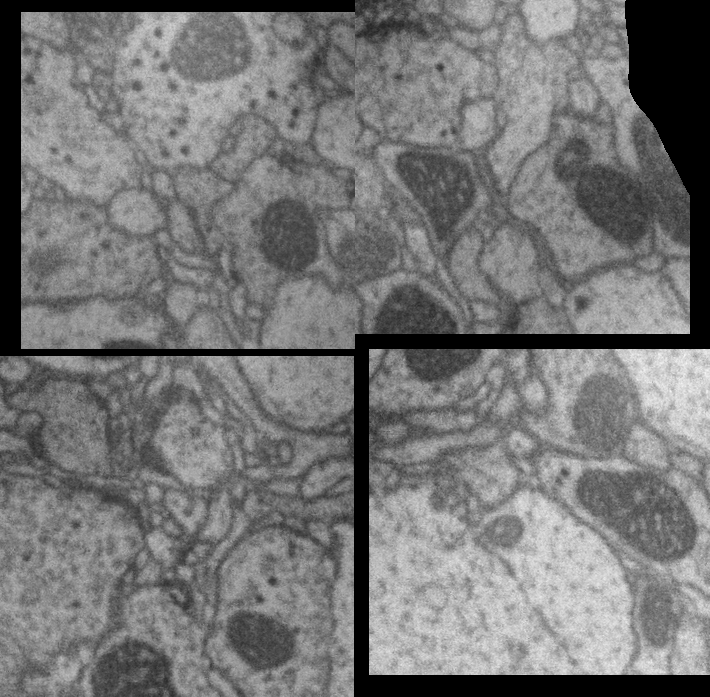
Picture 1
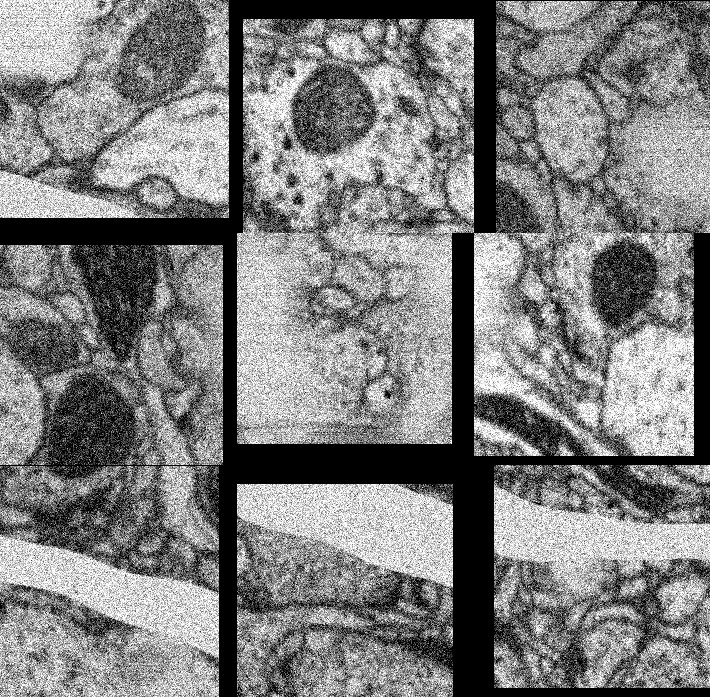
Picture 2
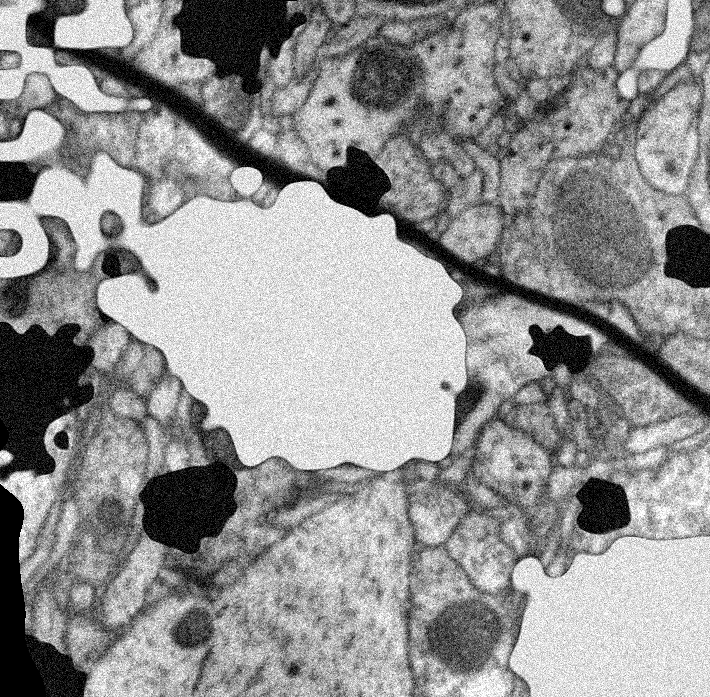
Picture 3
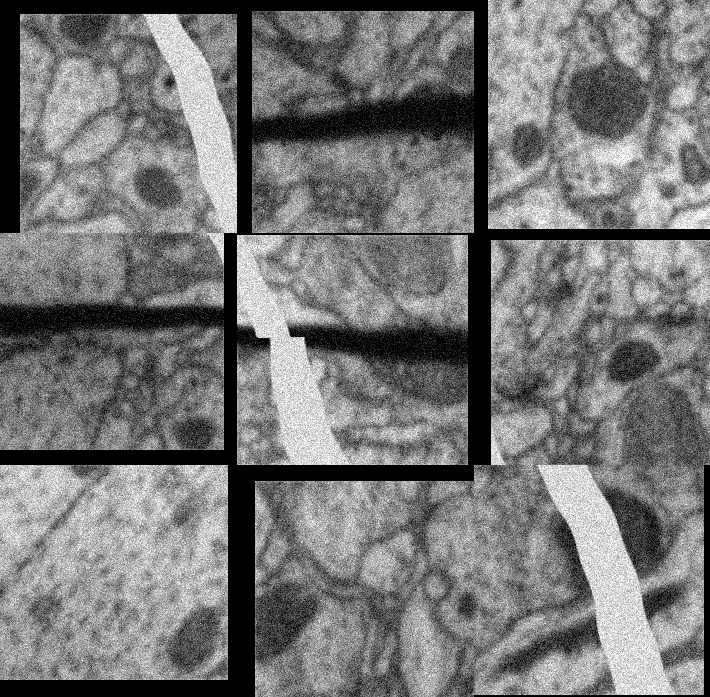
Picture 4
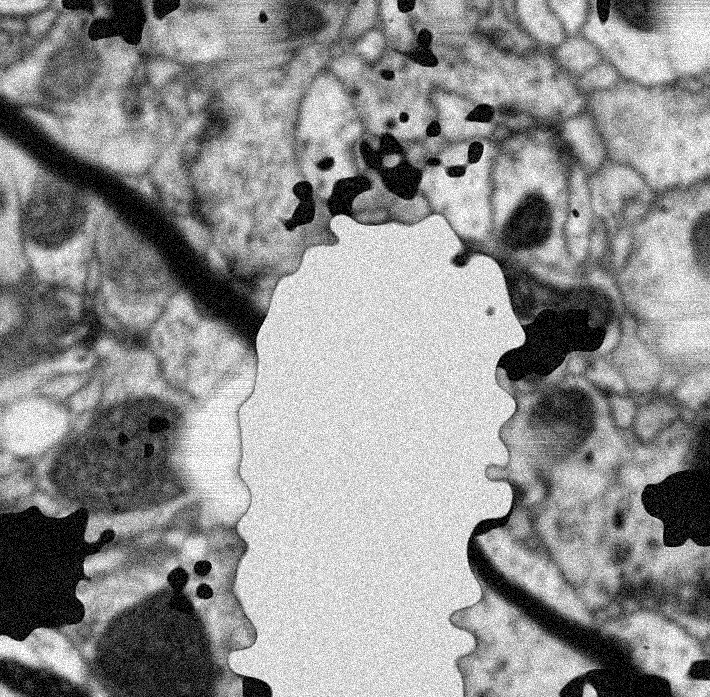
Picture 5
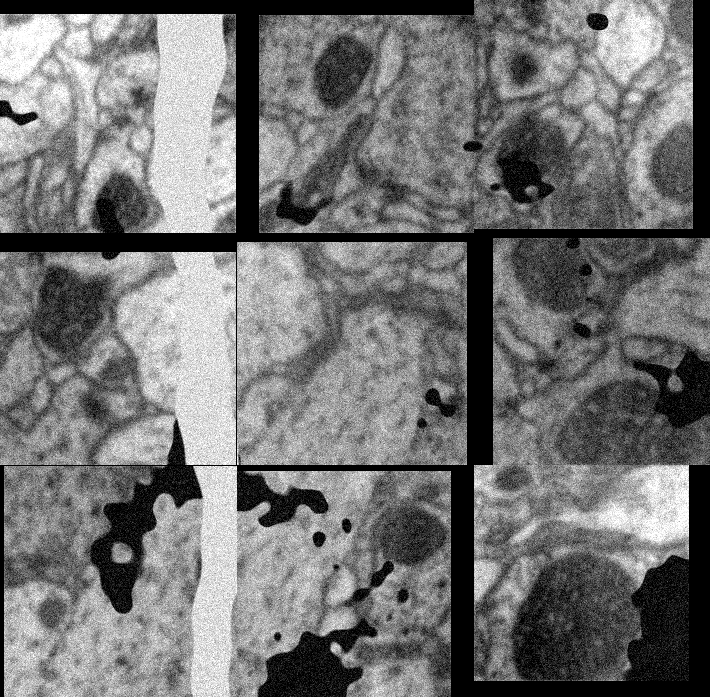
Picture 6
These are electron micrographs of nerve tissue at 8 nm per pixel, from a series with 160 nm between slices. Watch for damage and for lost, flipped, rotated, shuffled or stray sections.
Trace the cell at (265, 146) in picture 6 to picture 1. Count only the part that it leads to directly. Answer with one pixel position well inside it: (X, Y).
(352, 131)

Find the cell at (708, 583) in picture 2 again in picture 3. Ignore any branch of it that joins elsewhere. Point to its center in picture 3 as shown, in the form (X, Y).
(434, 514)

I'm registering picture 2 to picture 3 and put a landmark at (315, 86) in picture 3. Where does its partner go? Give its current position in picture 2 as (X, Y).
(419, 100)

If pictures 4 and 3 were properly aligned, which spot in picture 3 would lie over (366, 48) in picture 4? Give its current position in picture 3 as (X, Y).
(134, 366)

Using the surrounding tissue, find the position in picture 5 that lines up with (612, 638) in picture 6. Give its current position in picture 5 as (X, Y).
(132, 693)

